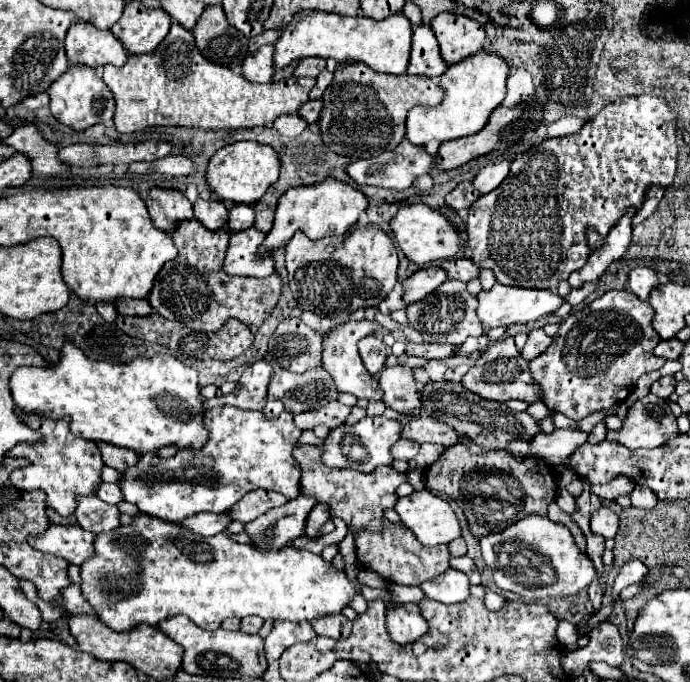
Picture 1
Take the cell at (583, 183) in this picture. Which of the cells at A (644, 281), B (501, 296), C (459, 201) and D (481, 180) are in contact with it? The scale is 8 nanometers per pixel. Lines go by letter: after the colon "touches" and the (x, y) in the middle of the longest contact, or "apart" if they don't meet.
A: apart
B: touches (526, 287)
C: touches (473, 204)
D: touches (499, 183)

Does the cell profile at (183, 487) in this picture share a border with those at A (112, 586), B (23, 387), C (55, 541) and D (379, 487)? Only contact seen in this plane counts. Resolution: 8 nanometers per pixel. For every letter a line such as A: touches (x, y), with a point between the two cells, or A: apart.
A: touches (160, 518)
B: touches (206, 442)
C: apart
D: touches (301, 479)

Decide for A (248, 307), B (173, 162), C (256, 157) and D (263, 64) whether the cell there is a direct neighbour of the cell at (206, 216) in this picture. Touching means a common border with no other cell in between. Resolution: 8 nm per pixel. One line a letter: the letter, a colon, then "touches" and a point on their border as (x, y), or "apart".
A: touches (206, 228)
B: apart
C: touches (219, 201)
D: apart

